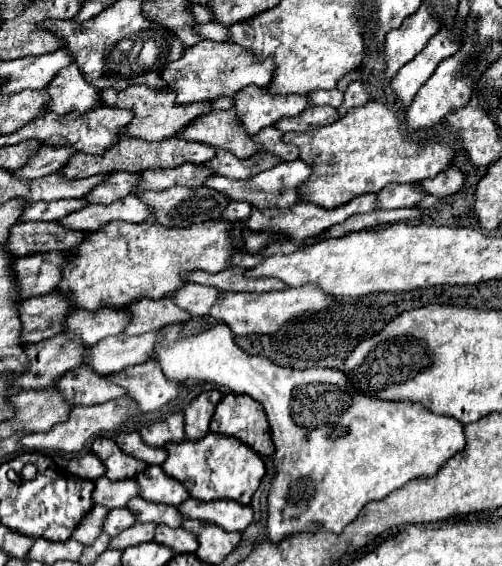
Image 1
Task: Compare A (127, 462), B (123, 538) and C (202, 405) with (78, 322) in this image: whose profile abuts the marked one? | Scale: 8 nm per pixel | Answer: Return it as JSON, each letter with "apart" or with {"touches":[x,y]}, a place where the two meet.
{"A":"apart","B":"apart","C":"apart"}

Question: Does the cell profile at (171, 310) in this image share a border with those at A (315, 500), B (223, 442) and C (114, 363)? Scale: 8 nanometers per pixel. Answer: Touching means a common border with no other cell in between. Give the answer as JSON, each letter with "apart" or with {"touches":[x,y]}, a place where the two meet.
{"A":{"touches":[170,324]},"B":"apart","C":{"touches":[140,334]}}

